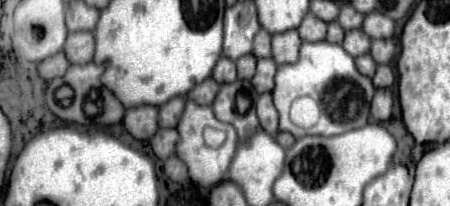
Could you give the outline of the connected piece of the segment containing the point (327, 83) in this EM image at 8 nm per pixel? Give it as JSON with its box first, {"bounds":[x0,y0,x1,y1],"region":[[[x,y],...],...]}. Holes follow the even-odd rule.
{"bounds":[272,41,374,137],"region":[[[304,41],[300,47],[298,61],[292,65],[280,65],[278,67],[276,87],[272,91],[274,105],[280,113],[280,127],[278,129],[288,131],[294,137],[304,137],[304,135],[330,137],[330,135],[340,135],[342,131],[364,127],[368,123],[368,117],[370,117],[372,95],[374,95],[372,79],[362,75],[356,69],[352,55],[348,55],[340,45],[328,43],[328,41],[318,41],[318,43]],[[302,95],[312,97],[320,105],[320,111],[322,111],[320,121],[310,129],[296,127],[294,123],[290,123],[290,117],[288,117],[290,103]]]}

